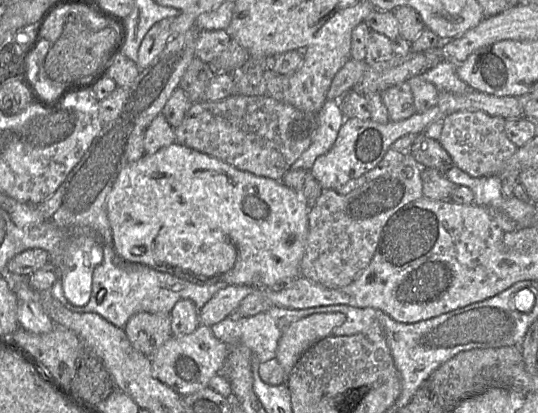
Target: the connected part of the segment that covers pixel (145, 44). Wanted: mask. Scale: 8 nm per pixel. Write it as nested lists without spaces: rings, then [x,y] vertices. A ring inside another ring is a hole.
[[[171,19],[161,20],[153,25],[144,36],[138,50],[138,58],[136,61],[139,72],[155,61],[172,38],[170,22]]]

